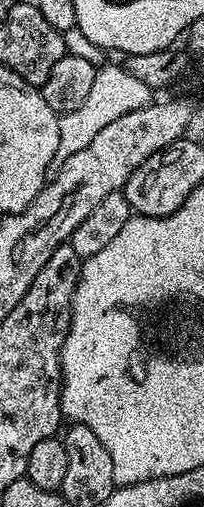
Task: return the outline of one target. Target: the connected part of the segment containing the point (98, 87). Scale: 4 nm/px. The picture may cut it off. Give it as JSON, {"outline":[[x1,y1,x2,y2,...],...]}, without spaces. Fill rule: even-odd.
{"outline":[[112,62,103,64,96,71,93,86,89,89,85,102,81,102,81,106,77,106,77,110,69,110,60,115,56,161,60,162,72,157,77,151,88,146,89,142,93,141,93,138,105,126,109,125,109,122,114,122,117,118,124,117,125,114,130,114,135,110,141,110,152,103,152,100,153,89,145,86,145,82,141,82,141,78,133,78,133,74,129,74,127,67,119,65,118,68]]}

